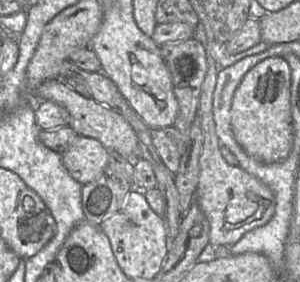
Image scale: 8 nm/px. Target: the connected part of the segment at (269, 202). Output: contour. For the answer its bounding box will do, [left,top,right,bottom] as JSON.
[194,47,275,246]

